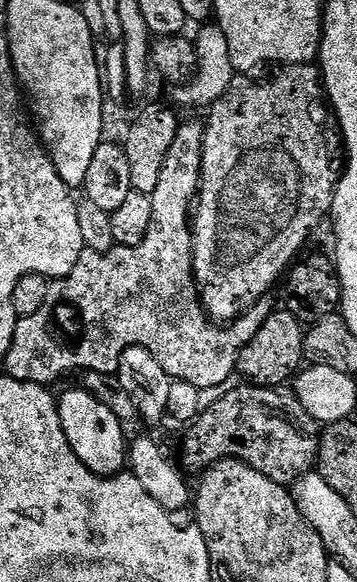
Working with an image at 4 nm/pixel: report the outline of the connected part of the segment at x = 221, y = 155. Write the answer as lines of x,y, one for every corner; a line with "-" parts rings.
282,65
277,71
278,74
273,74
270,78
265,78
260,82
259,79
255,78
257,76
237,76
234,77
233,83
227,88
227,92
222,96
222,98
213,103
212,106
208,107
207,114
209,114
209,119
204,119
203,122
203,137
201,139
201,185
199,187
199,197
195,202
195,217
191,222
191,237
193,239
193,277
195,279
196,289
199,291
199,301
203,307
204,313
208,315
210,319
220,320
222,323
228,324
235,318
240,318
245,311
250,310
252,306
258,305
262,301
261,298
277,281
281,278
281,273
288,268
293,262
293,257
300,252
305,246
305,241
309,238
309,233
320,224
321,221
326,221
327,215
332,211
333,208
333,194
337,191
337,183
339,181
339,170
333,167
333,134
335,138
335,126
329,123
329,118
331,119
330,111
326,106
326,99
323,97
323,83
321,80
321,75
319,73
318,67
316,65
302,65
302,66
290,66

